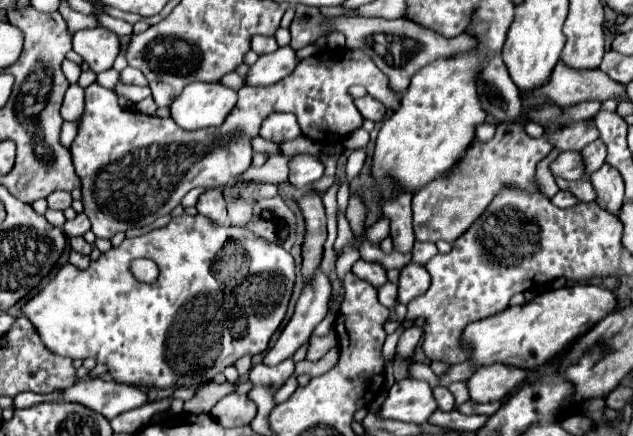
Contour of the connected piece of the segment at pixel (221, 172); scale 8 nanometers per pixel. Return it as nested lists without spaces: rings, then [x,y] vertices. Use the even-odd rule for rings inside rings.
[[[325,48],[315,56],[309,56],[297,64],[297,68],[273,86],[243,86],[239,90],[239,102],[225,122],[217,128],[201,128],[187,132],[177,126],[173,118],[161,118],[157,114],[147,116],[137,110],[123,110],[117,104],[113,90],[107,90],[99,84],[85,88],[85,112],[81,116],[79,134],[71,144],[71,156],[75,172],[83,182],[83,206],[85,214],[91,220],[91,230],[97,238],[111,240],[117,232],[127,232],[129,228],[149,226],[159,216],[171,214],[175,206],[181,204],[183,196],[193,188],[219,188],[251,166],[253,148],[251,140],[259,136],[261,122],[273,112],[291,112],[297,116],[303,136],[323,144],[323,142],[343,142],[351,132],[361,128],[363,116],[353,104],[349,94],[351,86],[363,86],[373,98],[383,102],[389,110],[397,110],[401,104],[401,94],[389,88],[389,78],[373,64],[373,60],[363,50],[351,48]]]

